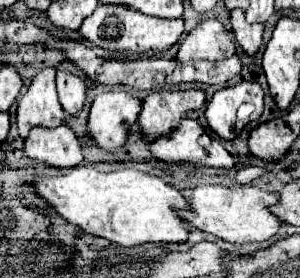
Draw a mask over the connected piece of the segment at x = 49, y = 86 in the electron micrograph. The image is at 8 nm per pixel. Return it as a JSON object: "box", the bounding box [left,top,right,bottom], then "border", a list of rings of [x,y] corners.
{"box":[17,67,61,139],"border":[[[43,67],[33,79],[17,105],[17,127],[25,139],[31,127],[61,125],[61,103],[55,91],[55,67]]]}

